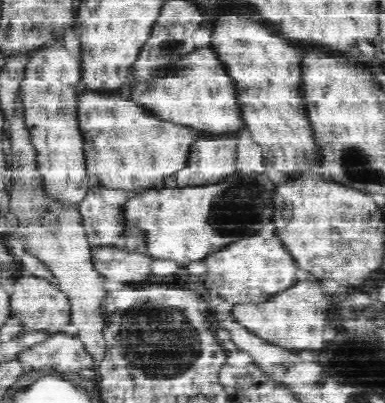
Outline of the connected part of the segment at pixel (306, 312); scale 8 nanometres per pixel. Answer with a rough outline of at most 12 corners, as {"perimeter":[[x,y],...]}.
{"perimeter":[[319,279],[232,313],[271,343],[321,349],[339,321]]}

